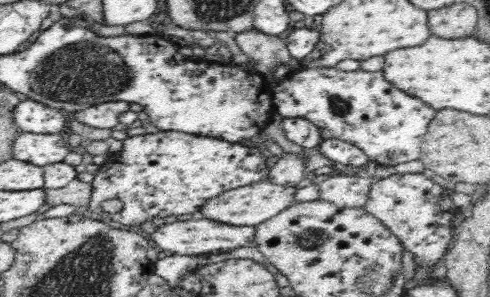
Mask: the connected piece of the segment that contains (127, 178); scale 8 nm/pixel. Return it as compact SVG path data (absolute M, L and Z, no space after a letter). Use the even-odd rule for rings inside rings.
M160 131L154 134L143 134L126 138L121 156L109 158L106 165L92 182L92 197L89 209L98 213L104 219L112 219L123 224L140 224L146 219L164 217L166 215L182 215L194 213L203 207L209 199L215 198L223 191L247 186L260 180L265 180L269 168L265 164L258 147L249 147L238 143L229 143L208 136L197 136L178 131ZM108 199L118 199L122 203L122 210L109 213L104 210L102 203Z

